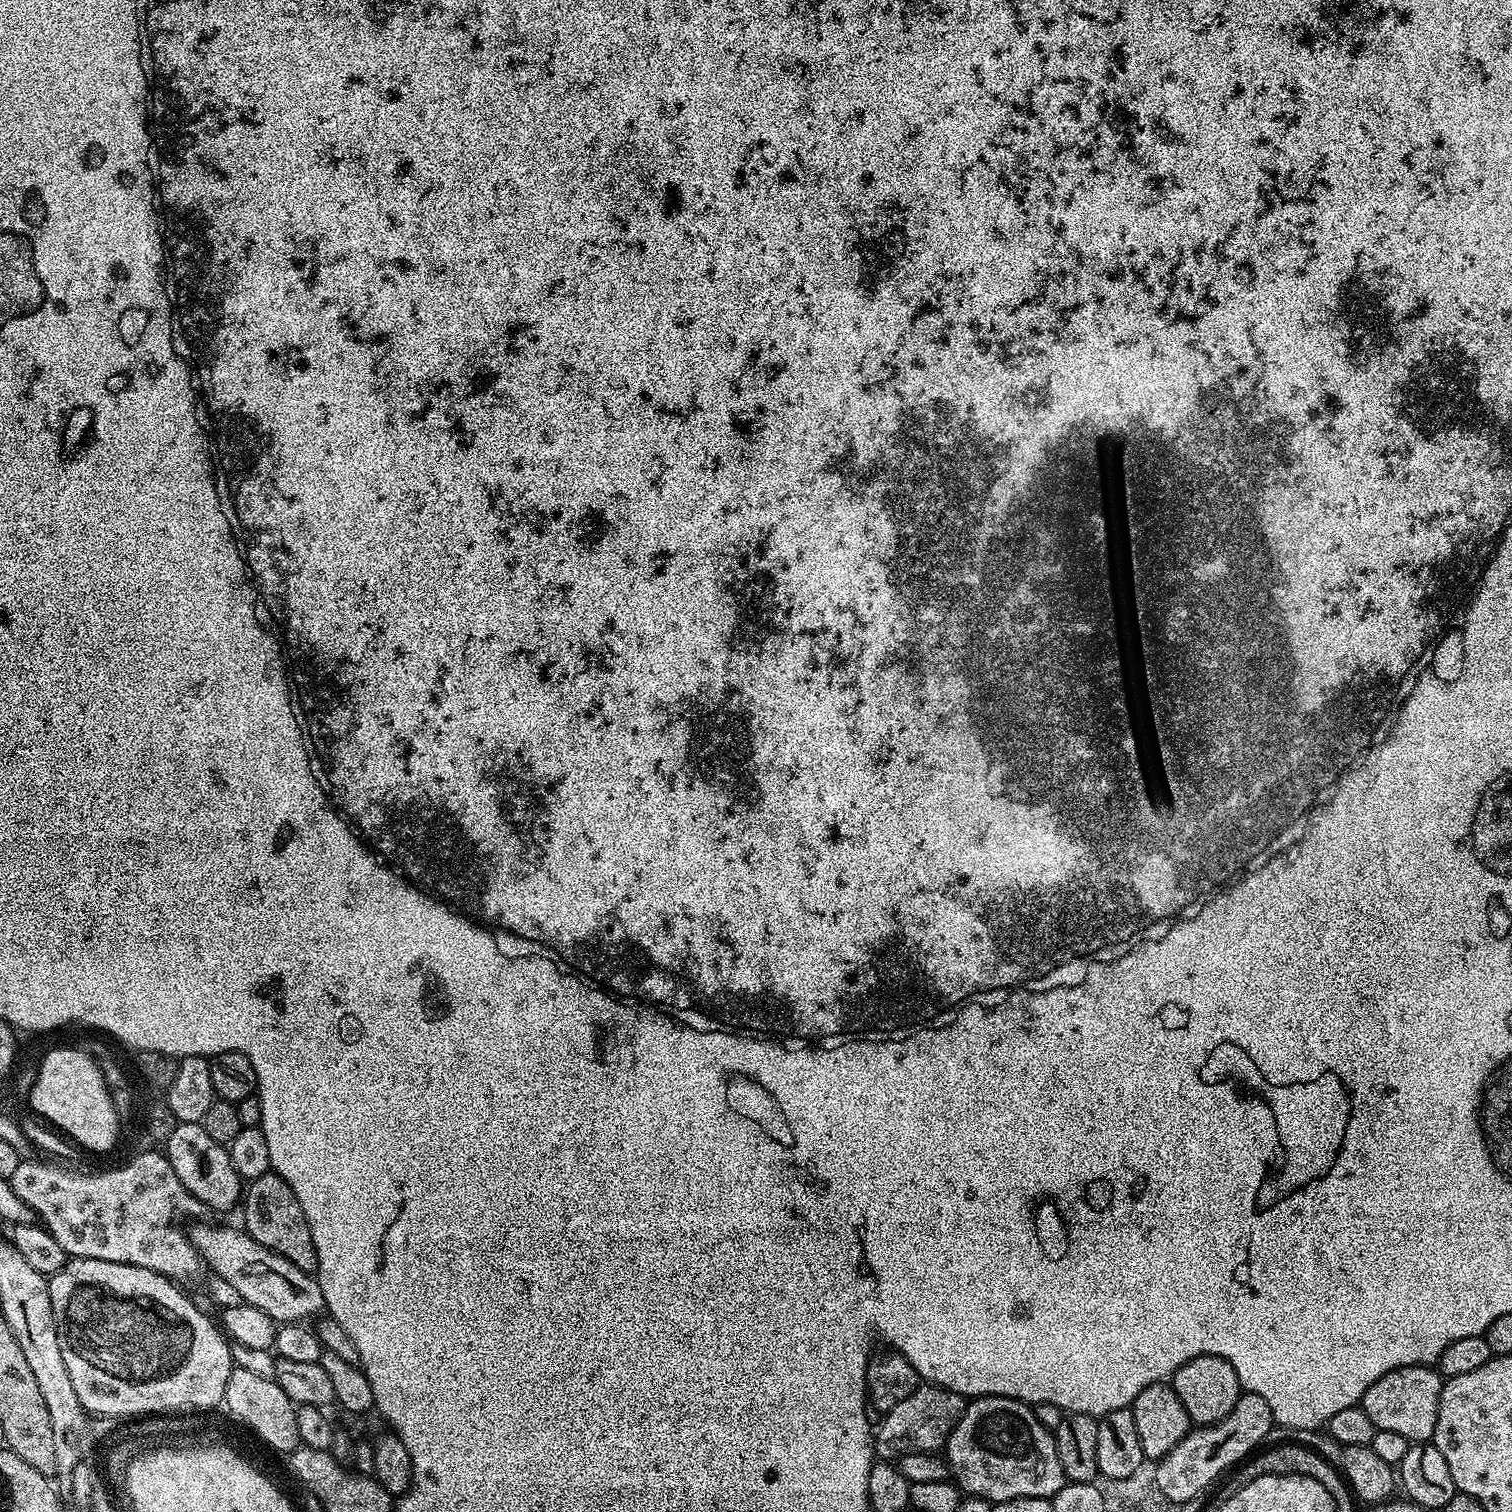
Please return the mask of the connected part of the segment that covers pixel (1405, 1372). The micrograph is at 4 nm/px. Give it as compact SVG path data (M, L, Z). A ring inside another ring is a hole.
M1427 1364L1402 1366L1398 1370L1390 1370L1390 1374L1382 1374L1382 1378L1366 1390L1359 1407L1366 1410L1378 1432L1390 1430L1394 1434L1402 1434L1402 1438L1410 1442L1428 1442L1438 1422L1438 1402L1443 1389L1444 1380L1435 1367Z

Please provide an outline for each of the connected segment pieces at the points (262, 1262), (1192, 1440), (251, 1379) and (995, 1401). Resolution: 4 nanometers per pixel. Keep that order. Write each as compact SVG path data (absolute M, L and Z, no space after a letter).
M204 1222L193 1223L196 1225L187 1229L189 1240L205 1265L242 1294L244 1303L258 1306L258 1310L262 1310L262 1314L270 1314L277 1325L308 1322L311 1316L319 1317L325 1311L325 1299L315 1275L299 1270L289 1259L254 1242L254 1238L243 1227L227 1228L224 1224L200 1223Z
M1244 1392L1226 1418L1217 1424L1193 1427L1186 1438L1182 1438L1182 1442L1170 1450L1170 1454L1159 1460L1156 1464L1156 1489L1165 1501L1173 1500L1176 1506L1185 1504L1195 1496L1204 1496L1207 1488L1227 1468L1235 1469L1241 1462L1247 1461L1265 1443L1263 1440L1271 1434L1272 1428L1274 1421L1268 1403L1258 1398L1258 1394Z
M233 1367L230 1382L226 1382L226 1394L223 1407L236 1420L241 1420L258 1439L269 1444L276 1452L291 1454L294 1449L301 1447L298 1434L297 1405L286 1398L286 1390L278 1386L274 1378L264 1378L253 1371Z
M981 1396L973 1399L958 1418L948 1436L946 1459L953 1481L967 1495L981 1496L993 1504L1022 1498L1050 1498L1064 1485L1062 1462L1058 1458L1055 1435L1038 1422L1035 1407L1009 1396Z

